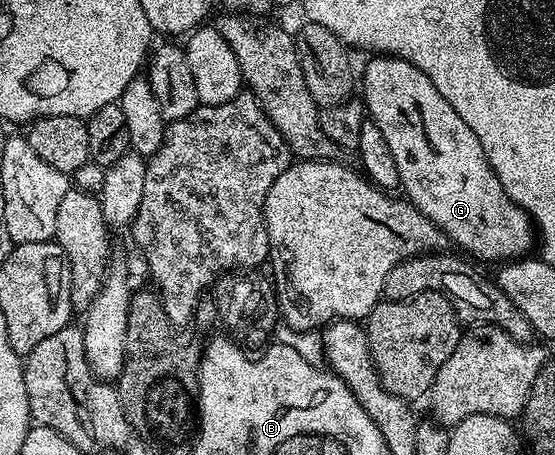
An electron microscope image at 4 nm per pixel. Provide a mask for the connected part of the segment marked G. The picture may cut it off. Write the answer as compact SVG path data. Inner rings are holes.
M375 54L370 58L372 60L363 68L363 76L361 72L361 99L367 105L369 119L381 129L381 134L385 134L389 150L393 150L402 195L432 220L447 235L448 241L464 248L468 257L494 262L526 257L531 243L537 240L533 221L524 208L517 207L509 194L505 194L505 186L501 186L497 174L489 166L485 150L481 150L481 142L477 142L477 134L469 130L465 118L441 98L441 90L429 82L429 74L417 70L408 60L390 54Z

